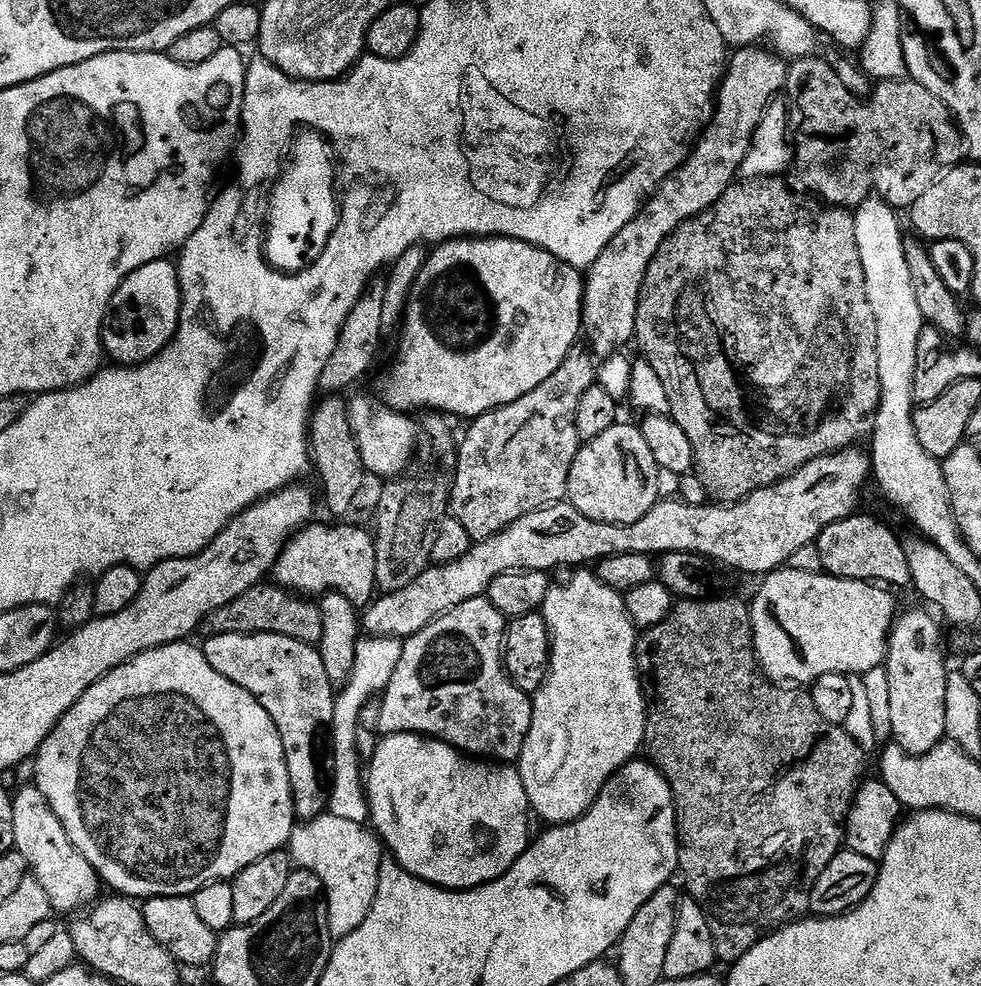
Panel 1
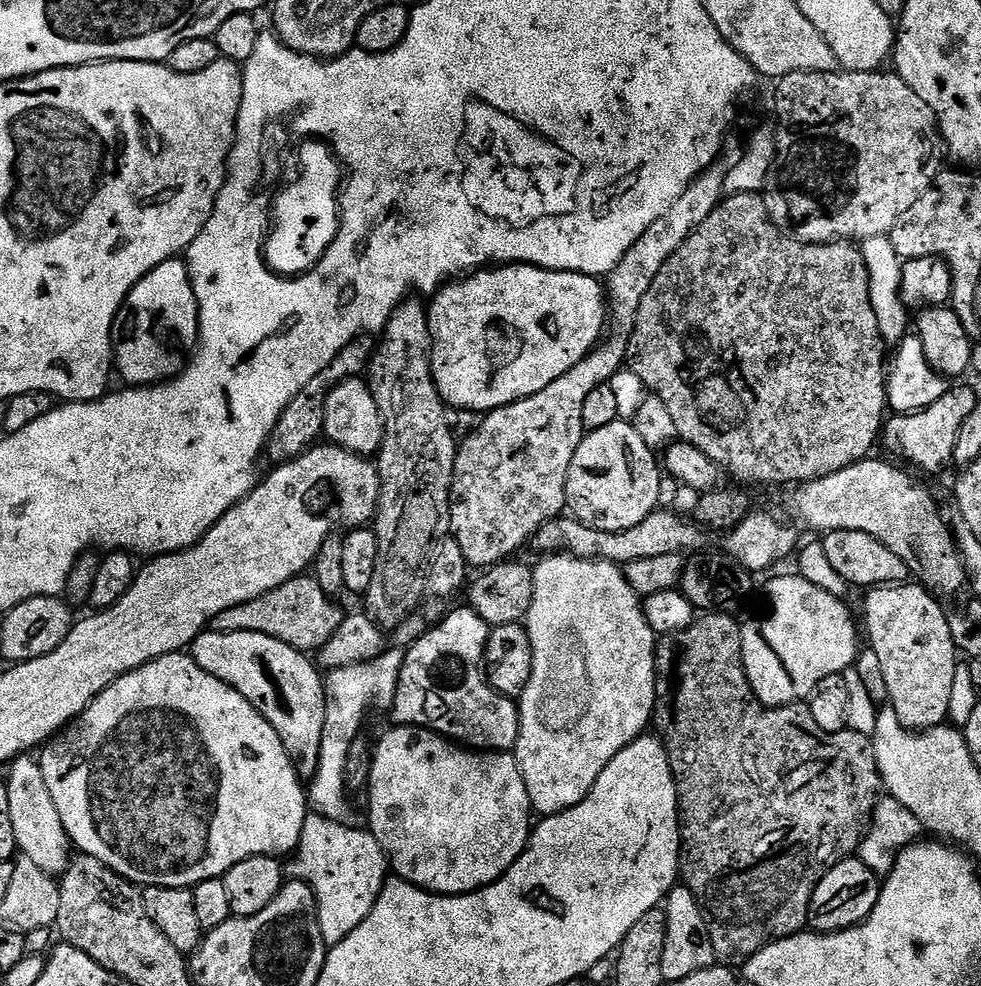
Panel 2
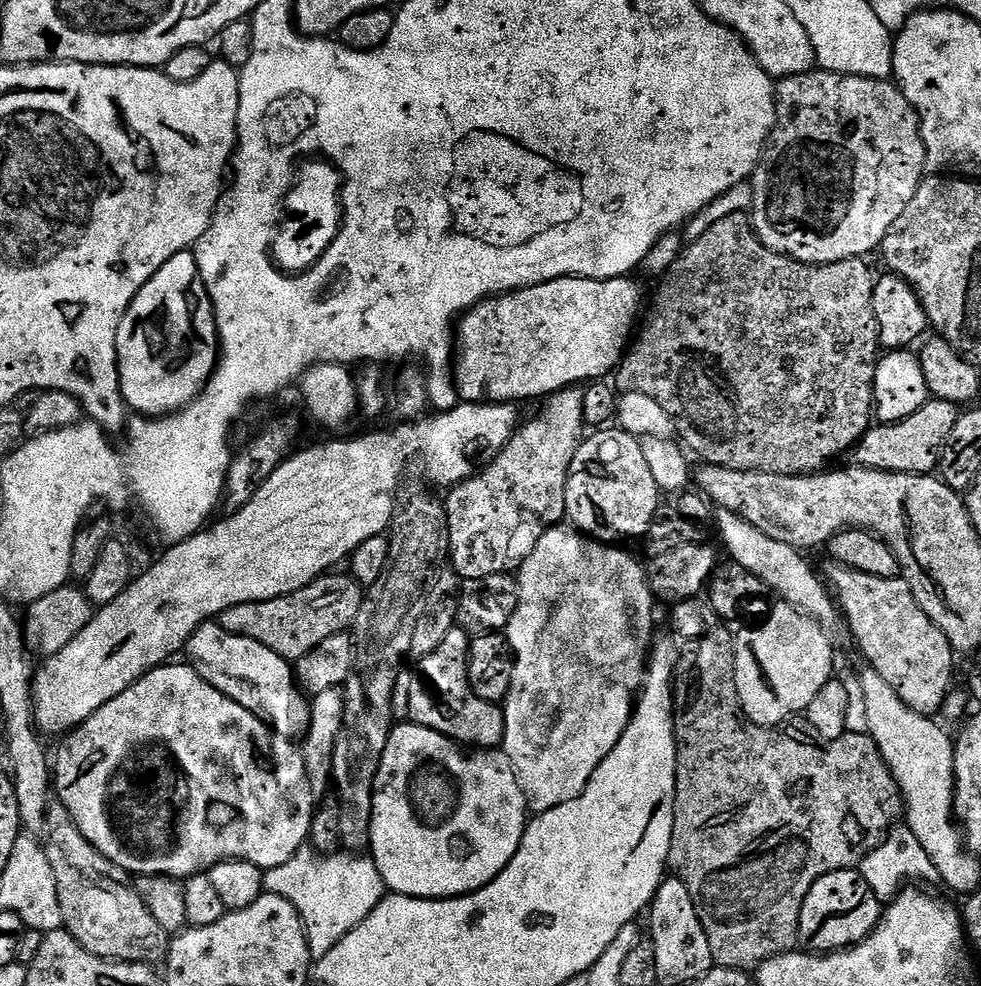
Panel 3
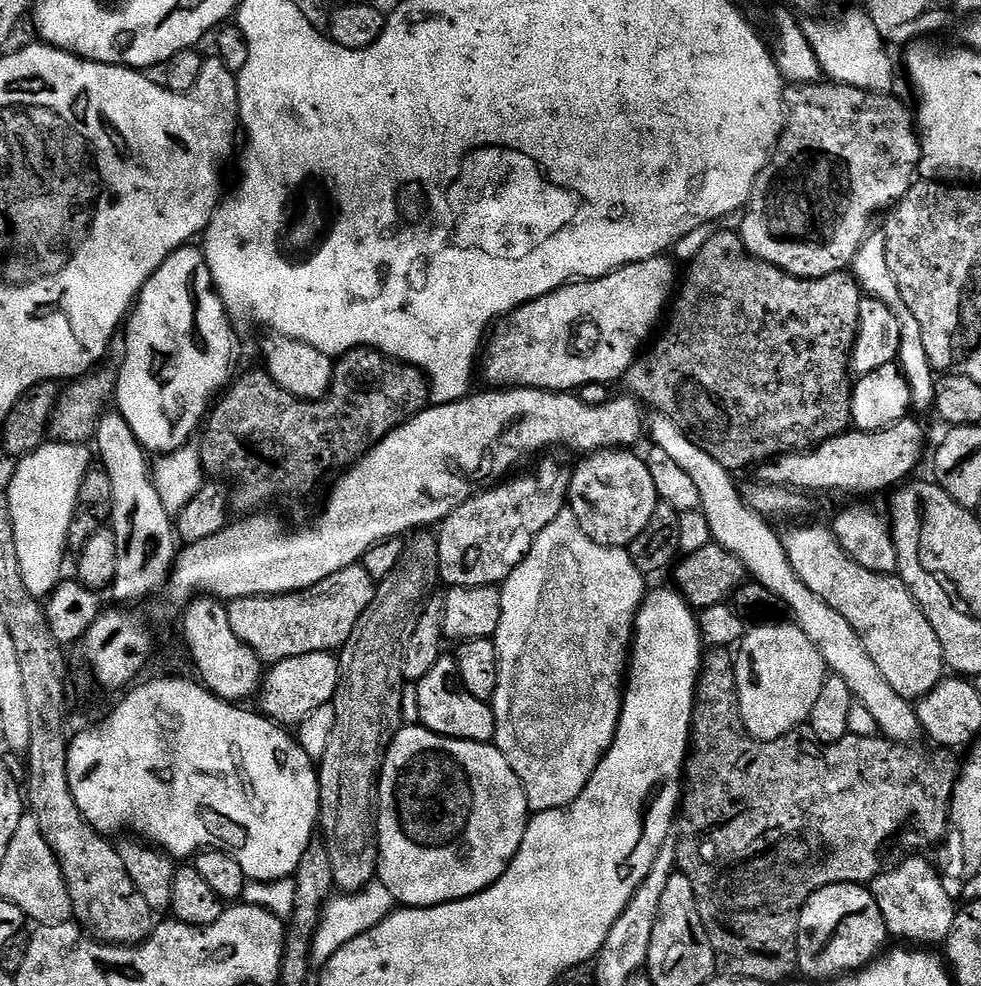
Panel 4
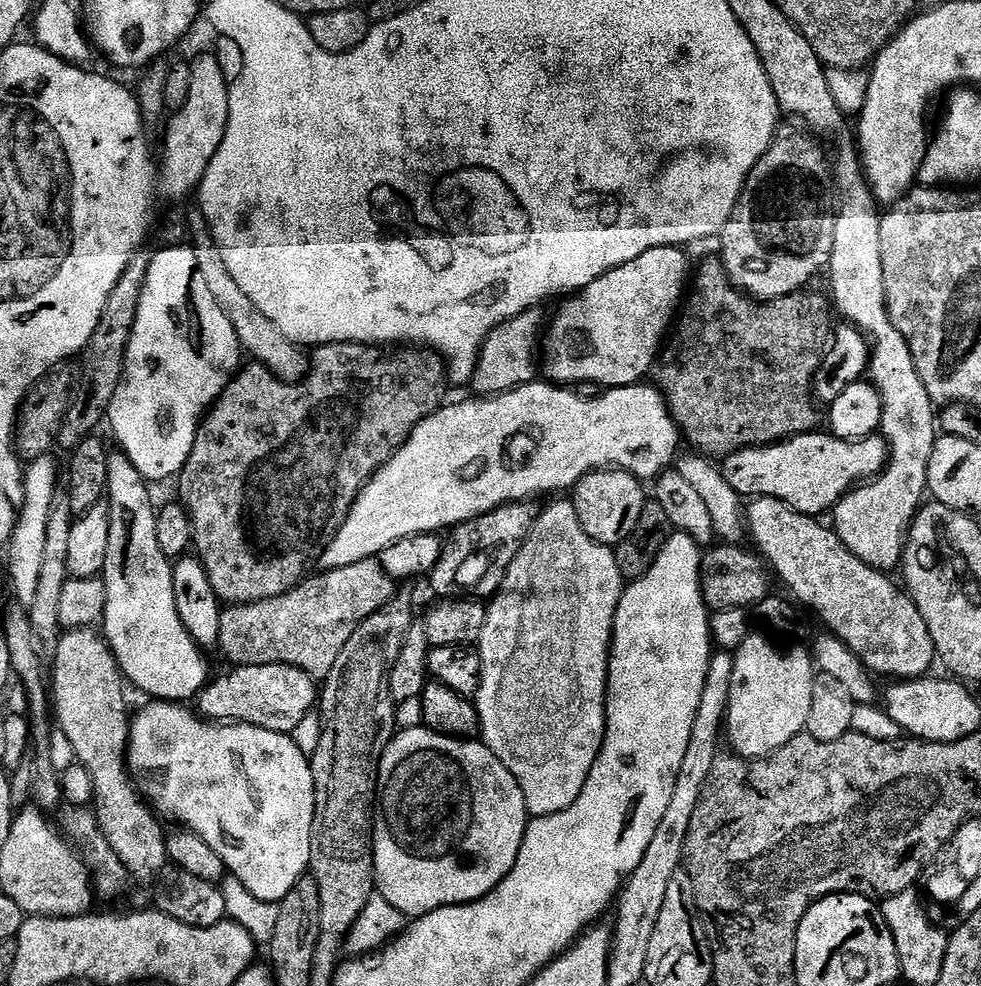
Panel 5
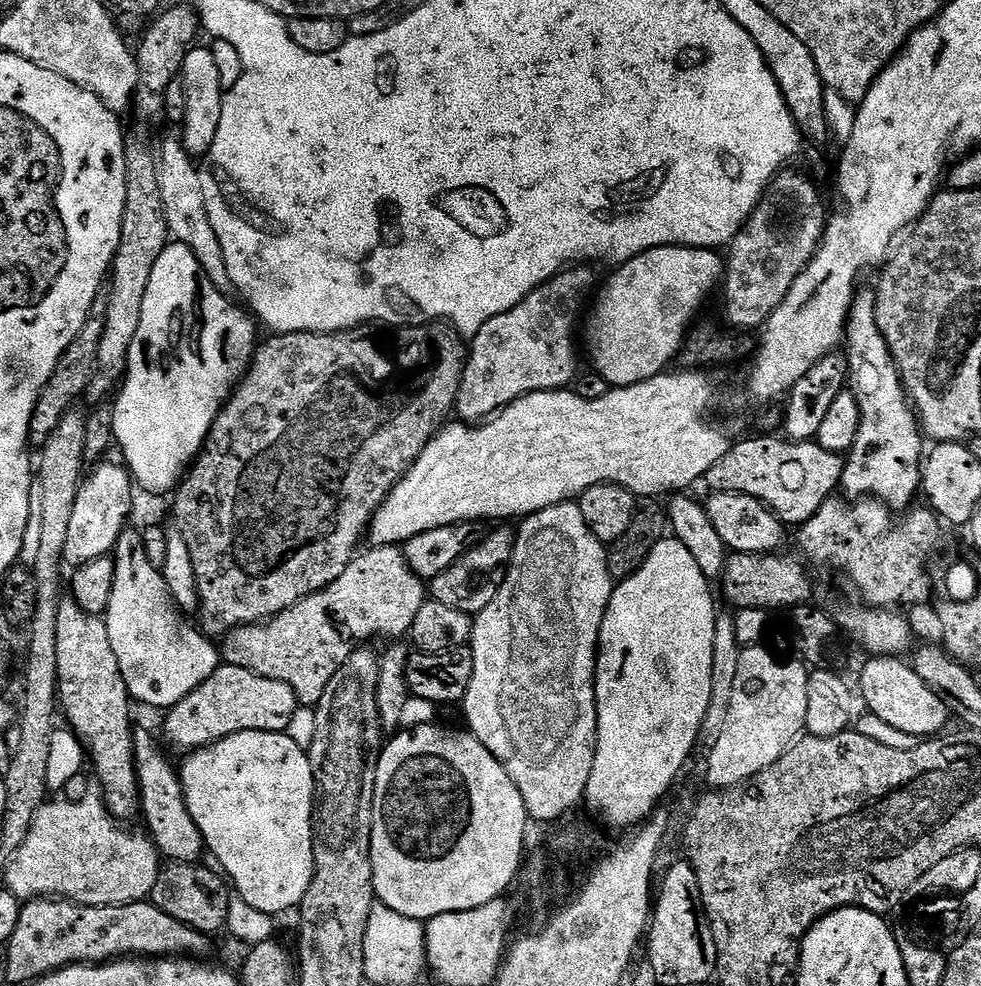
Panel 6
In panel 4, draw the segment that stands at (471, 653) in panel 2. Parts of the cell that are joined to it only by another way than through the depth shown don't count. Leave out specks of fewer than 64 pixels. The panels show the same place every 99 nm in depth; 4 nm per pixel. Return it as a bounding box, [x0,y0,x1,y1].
[414,655,496,744]

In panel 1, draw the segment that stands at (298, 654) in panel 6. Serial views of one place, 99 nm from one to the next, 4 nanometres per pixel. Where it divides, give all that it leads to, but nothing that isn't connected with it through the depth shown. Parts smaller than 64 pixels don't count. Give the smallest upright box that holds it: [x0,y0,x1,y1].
[210,582,322,645]

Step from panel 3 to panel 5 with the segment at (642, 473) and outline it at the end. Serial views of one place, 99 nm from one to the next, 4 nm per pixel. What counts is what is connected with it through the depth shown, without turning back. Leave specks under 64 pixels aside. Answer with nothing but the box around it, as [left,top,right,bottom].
[570,468,646,544]

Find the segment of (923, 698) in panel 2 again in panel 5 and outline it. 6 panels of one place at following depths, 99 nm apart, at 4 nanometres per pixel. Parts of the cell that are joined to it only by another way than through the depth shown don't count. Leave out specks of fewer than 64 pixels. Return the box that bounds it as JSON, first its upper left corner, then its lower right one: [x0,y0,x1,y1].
[746,496,938,681]

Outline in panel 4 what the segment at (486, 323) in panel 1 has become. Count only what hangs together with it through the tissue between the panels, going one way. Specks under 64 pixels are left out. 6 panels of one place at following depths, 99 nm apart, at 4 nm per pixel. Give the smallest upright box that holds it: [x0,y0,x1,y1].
[482,255,678,394]

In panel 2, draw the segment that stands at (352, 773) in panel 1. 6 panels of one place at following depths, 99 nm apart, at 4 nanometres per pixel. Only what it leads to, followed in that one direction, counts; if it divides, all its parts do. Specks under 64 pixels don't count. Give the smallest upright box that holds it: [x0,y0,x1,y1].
[306,647,405,828]

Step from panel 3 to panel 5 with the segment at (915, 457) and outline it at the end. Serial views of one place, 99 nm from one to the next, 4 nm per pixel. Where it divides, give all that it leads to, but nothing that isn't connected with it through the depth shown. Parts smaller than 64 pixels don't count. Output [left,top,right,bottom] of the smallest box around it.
[723,430,890,518]

